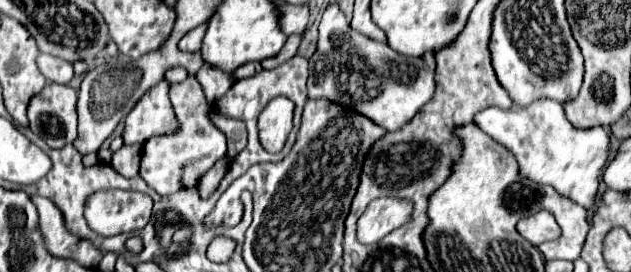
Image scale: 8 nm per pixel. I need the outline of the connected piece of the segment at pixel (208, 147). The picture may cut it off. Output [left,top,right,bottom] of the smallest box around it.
[141,75,227,195]

